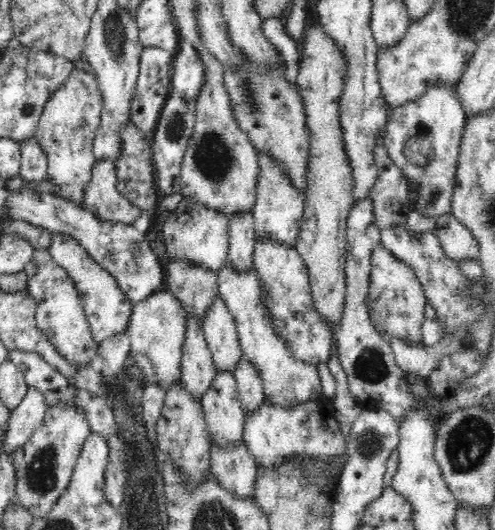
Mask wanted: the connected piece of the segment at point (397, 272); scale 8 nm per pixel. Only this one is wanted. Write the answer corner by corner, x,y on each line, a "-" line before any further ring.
382,242
373,247
371,259
370,286
366,305
373,325
388,340
397,337
422,345
421,326
425,321
423,312
427,298
415,272
385,249

